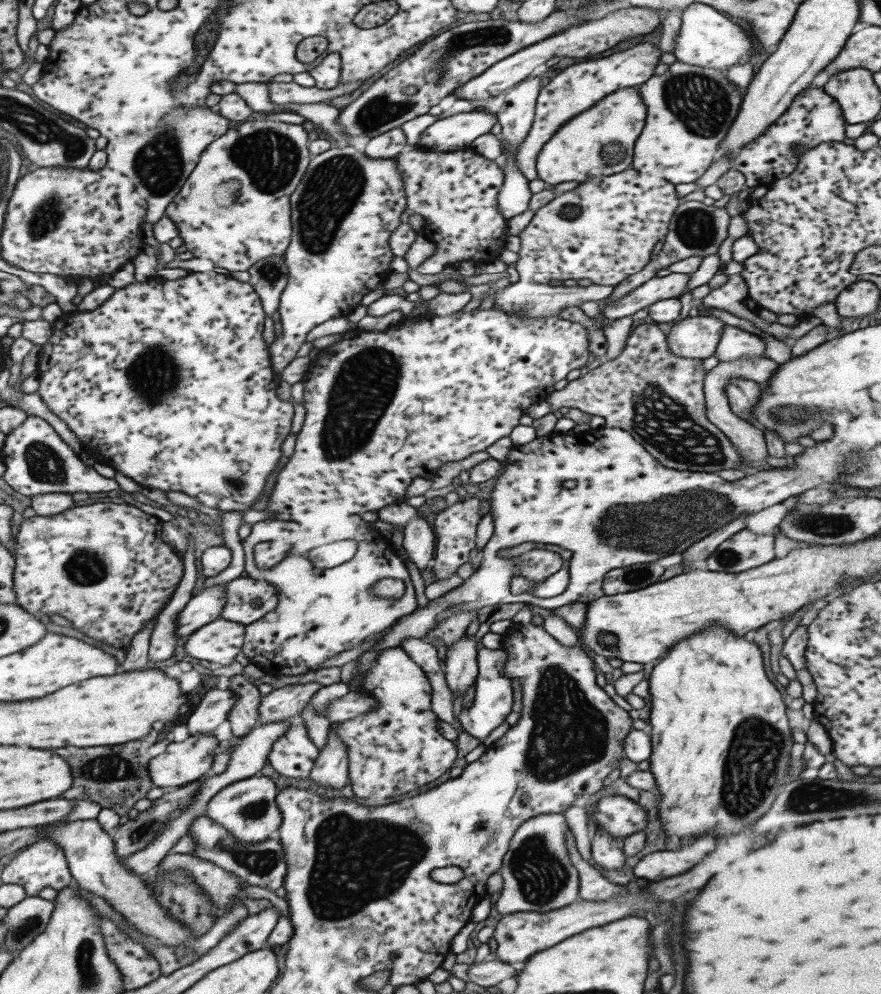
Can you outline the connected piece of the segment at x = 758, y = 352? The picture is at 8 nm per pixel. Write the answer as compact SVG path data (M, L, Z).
M723 325L714 356L719 362L731 362L739 358L765 358L764 351L765 343L759 335Z

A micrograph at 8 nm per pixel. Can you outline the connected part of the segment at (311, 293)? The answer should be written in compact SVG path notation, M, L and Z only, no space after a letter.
M332 146L326 152L311 156L303 178L290 194L289 206L291 236L282 253L287 280L276 308L281 337L268 346L270 366L276 375L295 359L295 353L311 328L337 316L347 317L366 292L386 280L391 272L389 263L394 257L388 240L399 226L399 214L407 211L404 184L395 158L372 159L353 146Z

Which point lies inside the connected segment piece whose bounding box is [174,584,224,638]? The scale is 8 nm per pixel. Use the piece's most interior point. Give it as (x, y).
(203, 607)

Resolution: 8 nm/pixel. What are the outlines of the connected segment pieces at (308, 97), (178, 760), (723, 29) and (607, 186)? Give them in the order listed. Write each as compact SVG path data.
M269 81L266 83L269 100L273 104L311 104L328 102L335 96L341 96L355 90L363 81L338 83L337 86L327 90L321 90L312 86L305 88L293 81L278 83Z
M213 733L188 736L181 742L171 741L163 753L146 764L153 786L181 786L198 780L209 770L219 745Z
M693 3L680 13L681 24L674 38L675 46L672 56L675 60L691 66L712 68L725 72L728 66L743 63L753 54L752 37L749 38L747 28L739 27L729 21L715 9L701 3Z
M625 170L609 176L599 175L592 177L589 182L587 180L579 183L575 188L570 191L566 191L561 195L557 195L553 200L550 200L547 204L544 204L541 208L534 211L529 224L518 234L520 238L520 247L518 251L518 259L515 264L515 270L518 274L519 281L536 282L539 284L547 284L550 280L590 280L593 284L599 284L601 286L613 286L619 284L621 280L625 280L630 274L639 272L650 260L651 250L655 248L655 244L662 240L666 235L670 218L673 211L680 201L675 196L675 189L673 185L667 180L663 180L659 176L648 175L638 170Z

